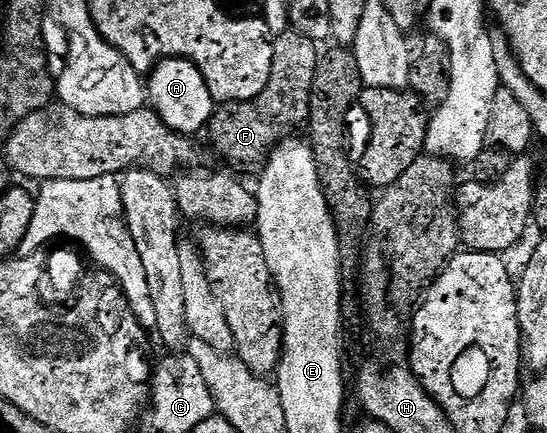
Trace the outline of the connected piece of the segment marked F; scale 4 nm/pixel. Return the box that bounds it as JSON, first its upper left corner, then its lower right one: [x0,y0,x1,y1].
[211,29,321,167]

